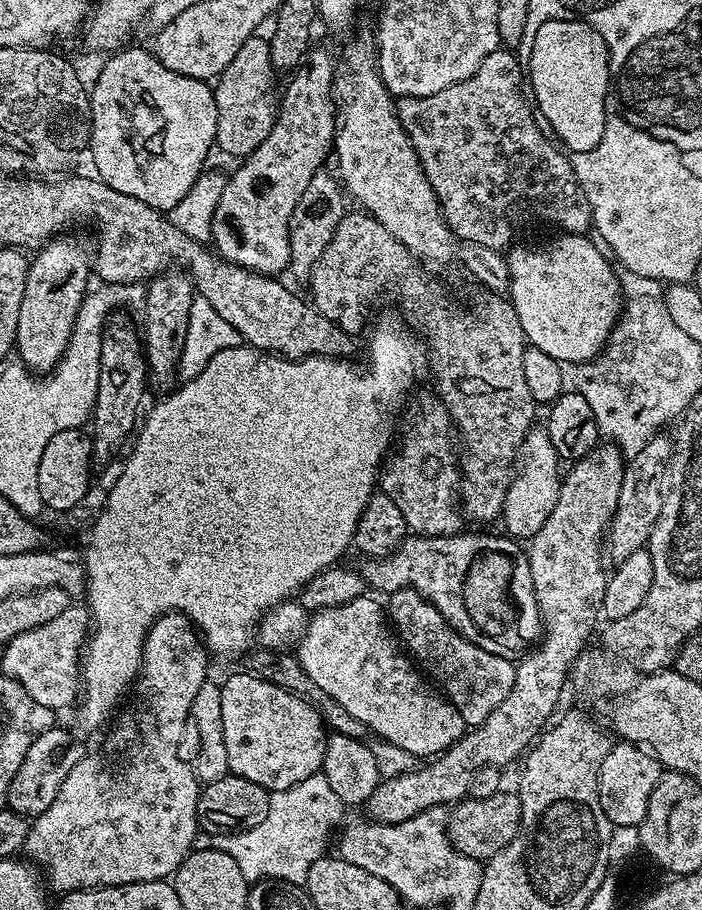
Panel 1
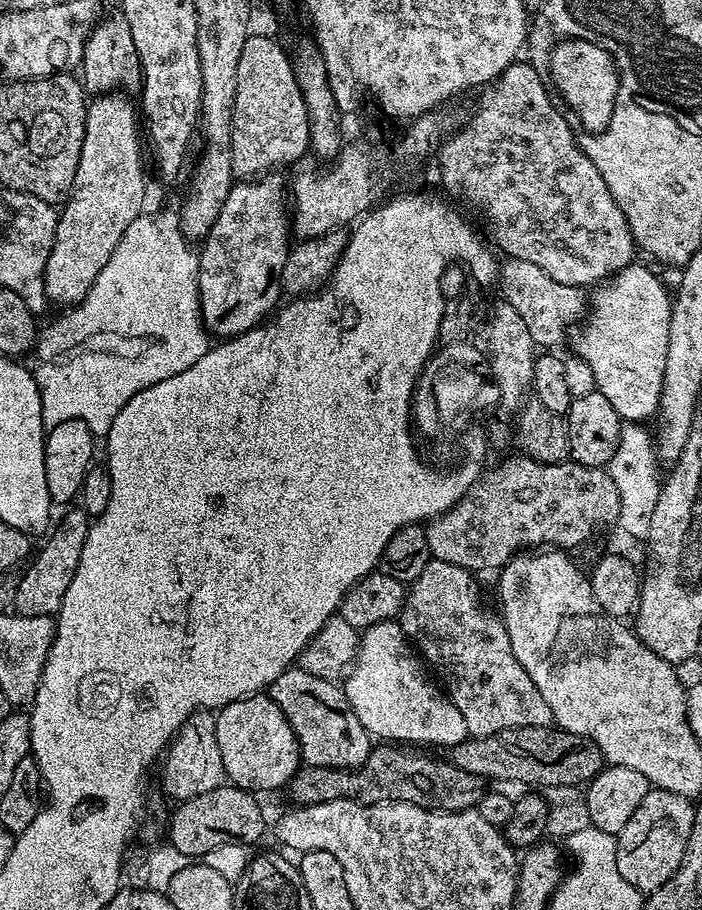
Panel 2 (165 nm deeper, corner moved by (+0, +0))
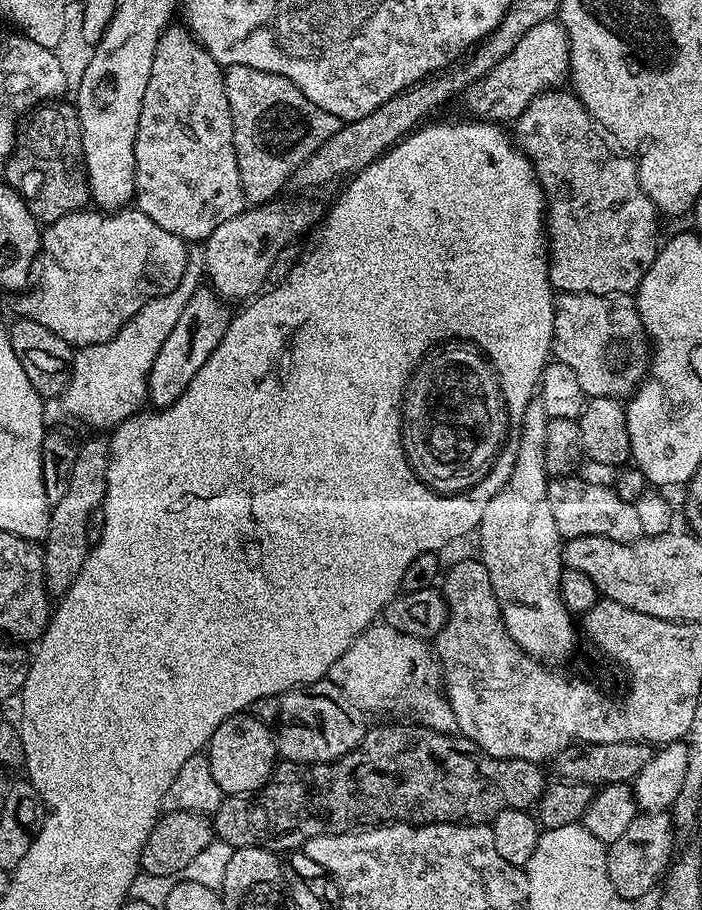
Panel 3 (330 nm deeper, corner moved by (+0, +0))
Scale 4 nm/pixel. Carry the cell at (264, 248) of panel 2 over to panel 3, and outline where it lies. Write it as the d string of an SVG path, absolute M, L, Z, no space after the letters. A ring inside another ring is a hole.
M200 286L186 302L166 342L162 342L158 358L154 358L154 366L150 370L147 403L153 409L168 408L175 400L182 398L194 374L198 374L198 370L206 366L206 358L218 350L218 342L222 342L222 334L226 334L234 315L233 309L228 308L231 307L208 286Z

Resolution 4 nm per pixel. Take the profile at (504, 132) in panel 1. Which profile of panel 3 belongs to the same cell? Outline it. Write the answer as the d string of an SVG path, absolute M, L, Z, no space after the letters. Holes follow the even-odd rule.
M568 90L544 92L538 98L534 98L530 102L530 106L526 106L526 110L522 110L522 114L515 120L514 128L516 128L516 132L514 131L515 143L520 151L531 160L532 167L536 169L536 177L539 178L540 184L546 193L548 273L550 274L553 289L560 294L585 292L586 294L598 294L599 296L635 293L636 287L642 282L642 278L646 278L646 270L650 270L658 251L658 240L656 244L656 216L658 217L658 209L656 203L646 194L646 190L642 190L637 161L628 154L615 156L612 153L611 146L613 147L613 145L606 139L605 133L598 127L592 115L585 110L583 102Z

